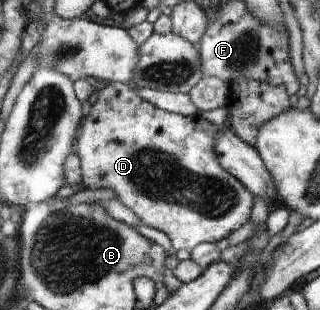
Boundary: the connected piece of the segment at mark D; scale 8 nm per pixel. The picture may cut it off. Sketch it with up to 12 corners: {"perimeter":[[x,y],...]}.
{"perimeter":[[96,89],[75,150],[172,248],[244,227],[255,198],[210,122]]}

